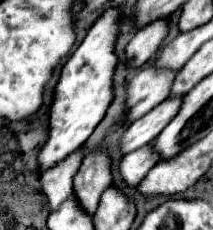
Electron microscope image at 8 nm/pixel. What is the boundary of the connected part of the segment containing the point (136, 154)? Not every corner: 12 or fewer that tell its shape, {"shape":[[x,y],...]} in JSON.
{"shape":[[151,145],[125,155],[119,163],[127,187],[137,187],[157,153]]}

